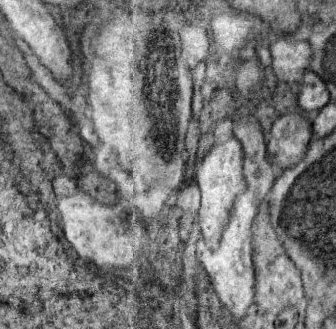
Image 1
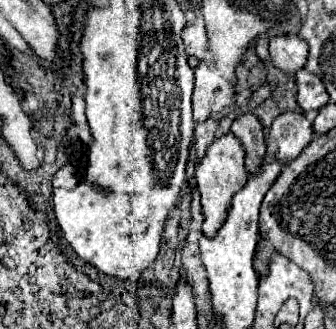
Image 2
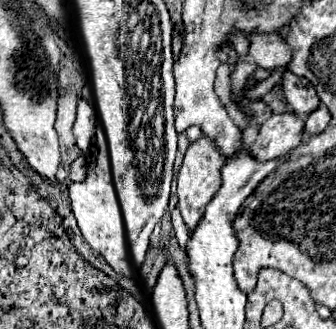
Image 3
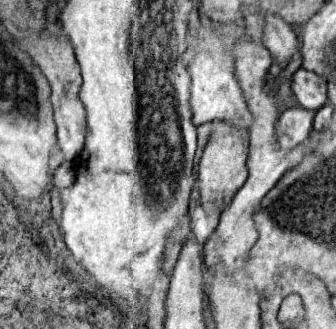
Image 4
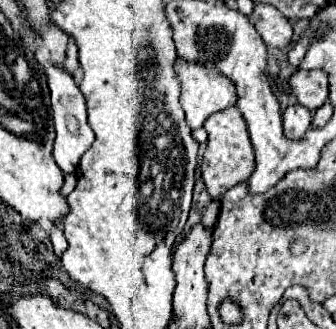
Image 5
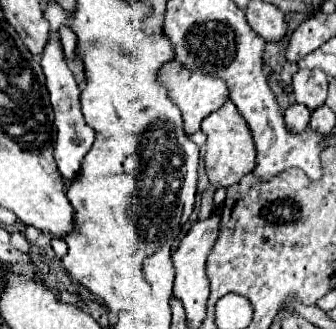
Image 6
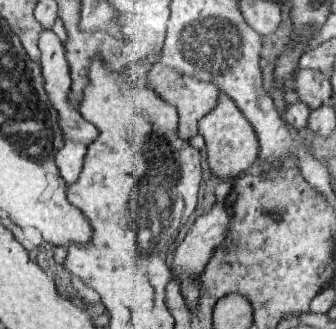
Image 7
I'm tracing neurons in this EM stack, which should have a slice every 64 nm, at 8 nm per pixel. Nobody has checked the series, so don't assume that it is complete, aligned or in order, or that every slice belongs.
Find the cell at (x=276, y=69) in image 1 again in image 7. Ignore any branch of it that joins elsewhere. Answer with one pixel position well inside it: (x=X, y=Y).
(x=264, y=17)

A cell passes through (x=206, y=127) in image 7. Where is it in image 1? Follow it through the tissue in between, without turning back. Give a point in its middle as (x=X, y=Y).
(x=221, y=181)

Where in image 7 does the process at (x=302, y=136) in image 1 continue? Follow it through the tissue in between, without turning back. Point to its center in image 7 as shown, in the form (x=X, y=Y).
(x=297, y=115)

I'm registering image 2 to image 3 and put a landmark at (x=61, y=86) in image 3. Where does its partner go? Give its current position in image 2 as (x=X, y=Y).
(x=41, y=93)

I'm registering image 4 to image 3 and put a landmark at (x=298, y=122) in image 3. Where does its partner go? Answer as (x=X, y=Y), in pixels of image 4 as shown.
(x=307, y=119)

